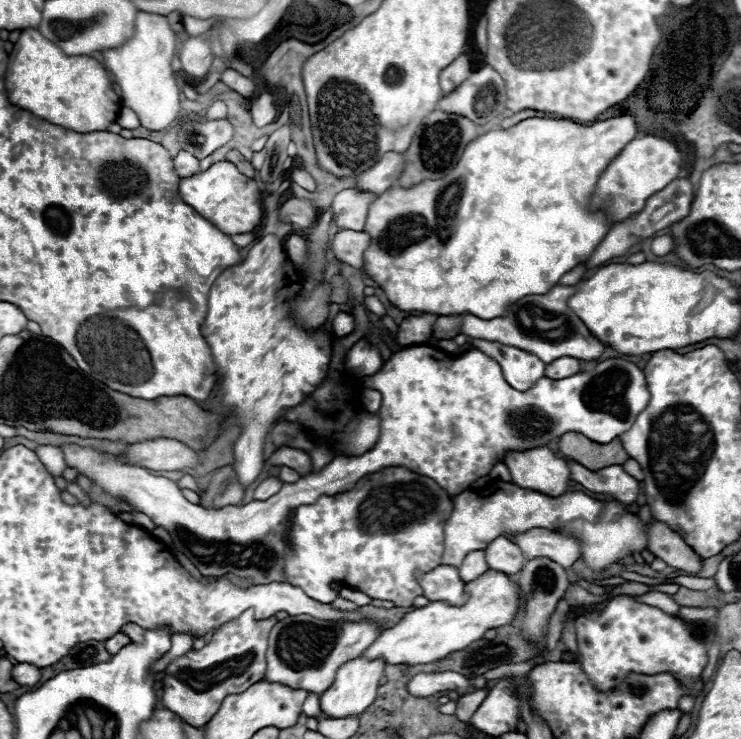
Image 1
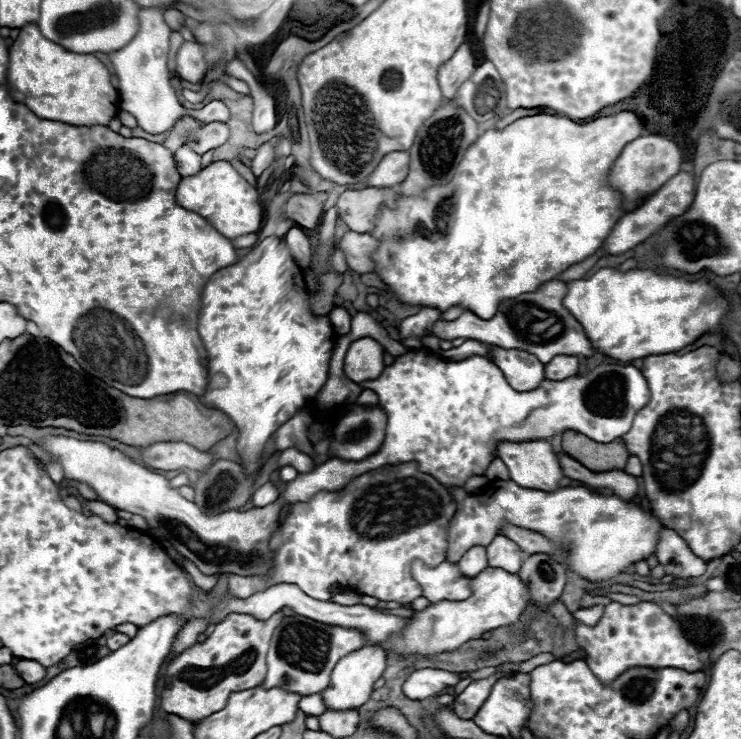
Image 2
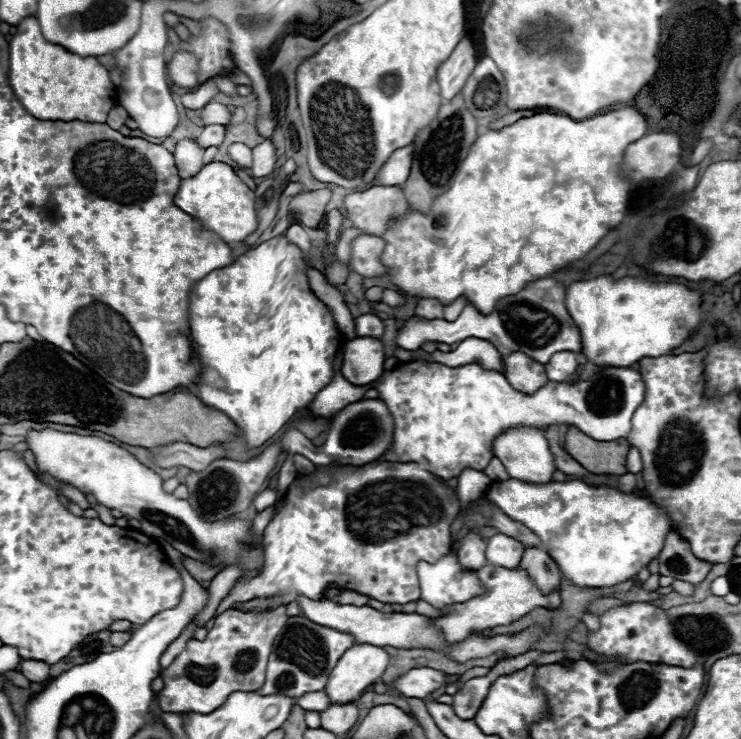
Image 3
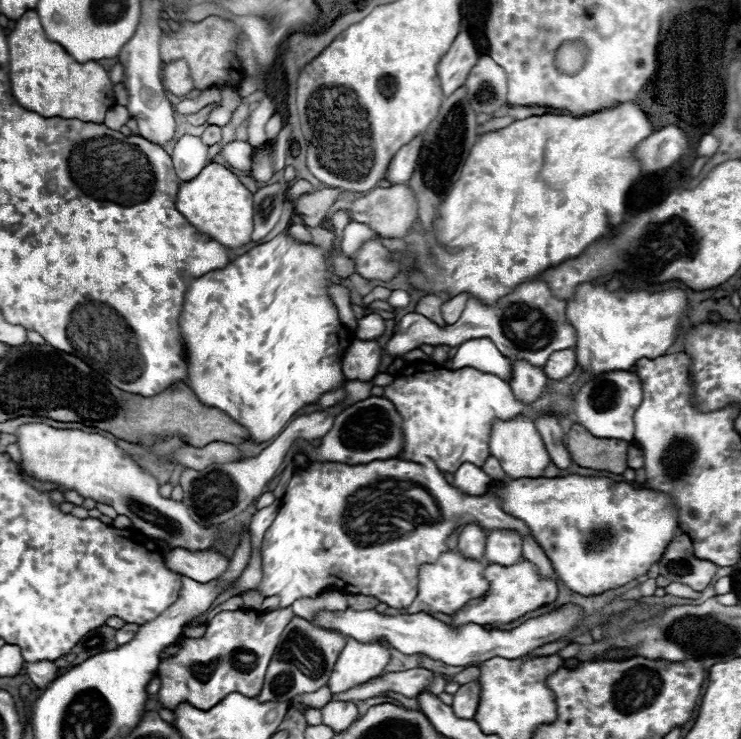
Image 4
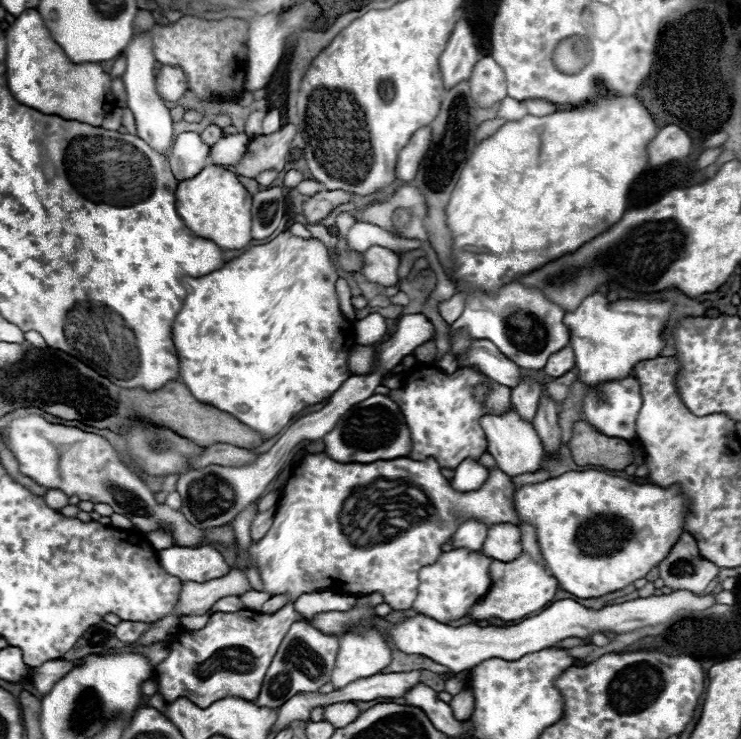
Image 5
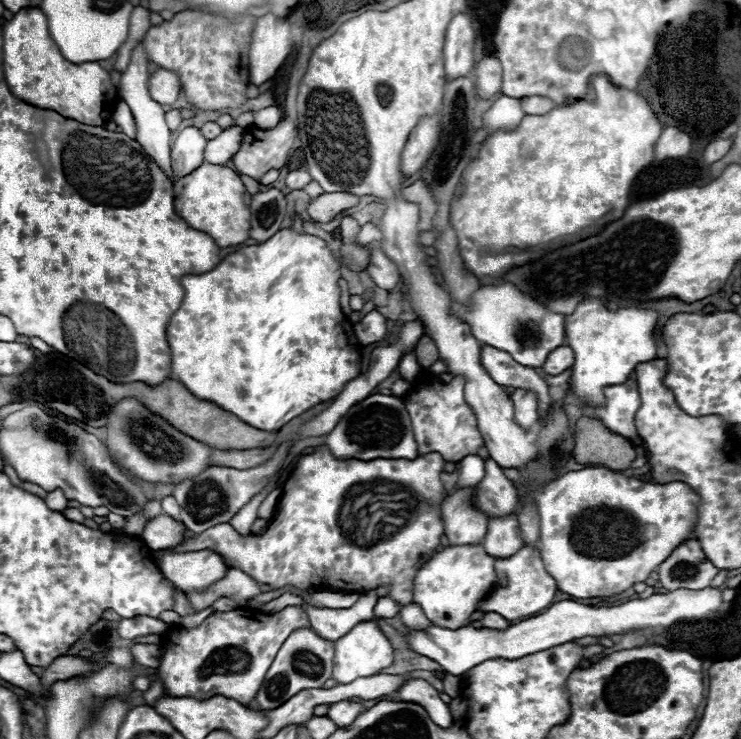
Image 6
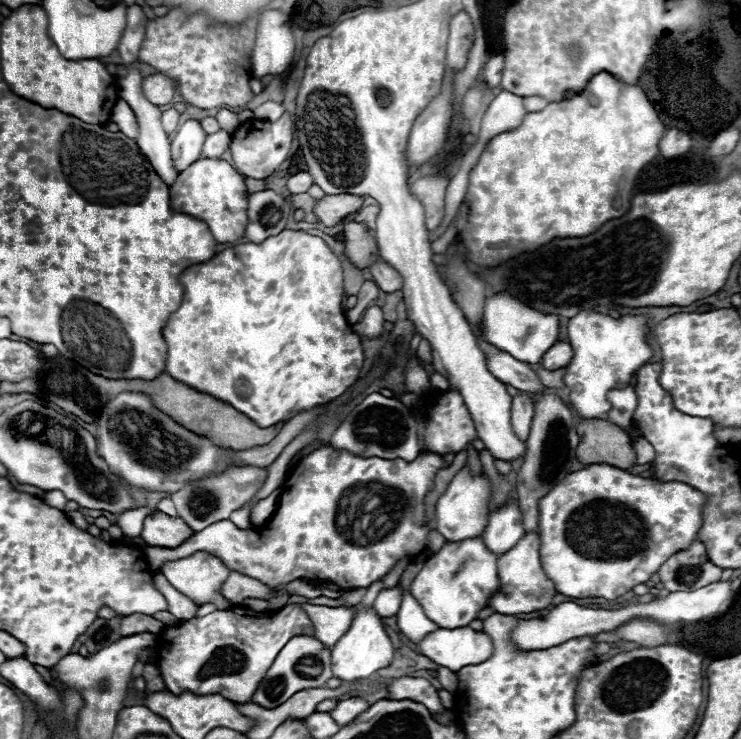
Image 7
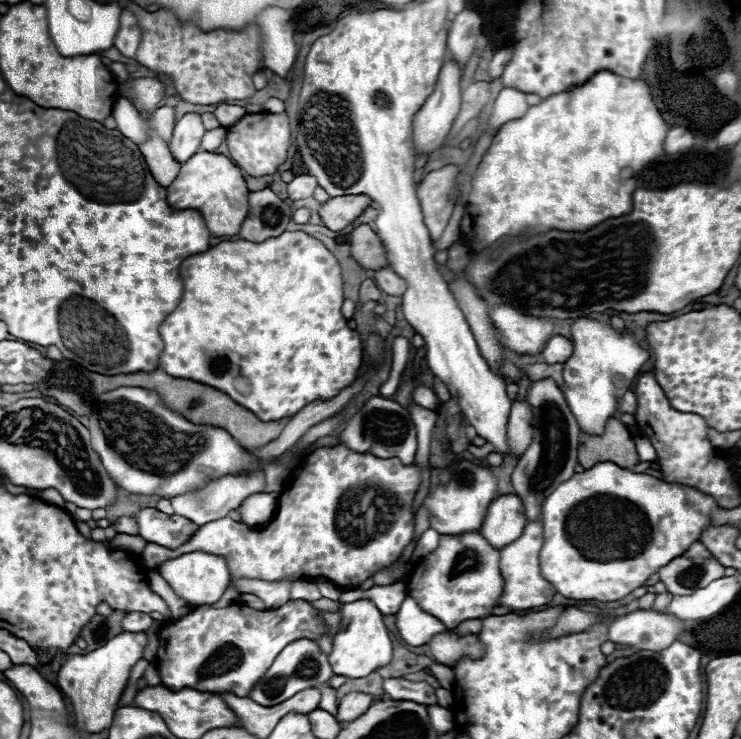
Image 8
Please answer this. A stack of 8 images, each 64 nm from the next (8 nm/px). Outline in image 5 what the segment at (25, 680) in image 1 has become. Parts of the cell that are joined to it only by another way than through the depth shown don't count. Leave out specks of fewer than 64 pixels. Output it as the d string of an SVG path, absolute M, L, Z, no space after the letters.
M62 658L50 660L50 662L42 664L42 666L38 666L36 672L32 674L32 680L34 680L36 690L38 690L42 696L48 694L50 688L52 688L60 678L64 678L70 670L74 670L74 668L76 668L74 662L68 662L68 660L62 660Z

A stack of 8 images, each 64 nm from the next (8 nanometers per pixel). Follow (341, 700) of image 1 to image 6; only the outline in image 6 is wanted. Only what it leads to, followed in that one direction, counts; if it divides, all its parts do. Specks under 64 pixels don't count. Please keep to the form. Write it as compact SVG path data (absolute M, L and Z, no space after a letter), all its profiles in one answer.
M364 620L364 622L358 622L346 636L336 640L336 644L334 644L334 674L332 674L332 678L338 684L348 684L348 682L356 680L356 678L374 676L382 668L388 668L392 664L392 658L394 658L392 644L384 636L384 632L376 624L376 620Z

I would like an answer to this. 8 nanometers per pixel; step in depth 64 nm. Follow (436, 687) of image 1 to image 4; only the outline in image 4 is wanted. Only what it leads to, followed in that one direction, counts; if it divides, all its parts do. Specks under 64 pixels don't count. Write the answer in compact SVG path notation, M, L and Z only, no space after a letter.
M412 668L412 670L404 670L404 672L392 672L392 674L384 674L378 678L372 678L360 686L354 686L342 694L332 696L332 700L342 700L342 702L356 702L356 700L368 700L374 696L380 696L384 692L396 692L402 694L406 698L414 698L418 696L422 690L428 688L430 680L432 680L432 672L426 668Z

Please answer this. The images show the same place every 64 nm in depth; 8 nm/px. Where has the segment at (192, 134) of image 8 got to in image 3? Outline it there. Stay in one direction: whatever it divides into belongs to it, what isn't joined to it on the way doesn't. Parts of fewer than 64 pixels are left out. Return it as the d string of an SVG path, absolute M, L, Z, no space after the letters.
M184 138L176 144L174 162L176 162L176 170L182 180L196 176L196 172L204 168L202 156L204 156L204 148L200 148L194 138Z

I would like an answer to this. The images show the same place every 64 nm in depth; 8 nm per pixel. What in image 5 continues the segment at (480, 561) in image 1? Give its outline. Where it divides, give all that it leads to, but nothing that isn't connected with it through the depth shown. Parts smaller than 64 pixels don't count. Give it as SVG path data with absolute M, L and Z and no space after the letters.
M464 520L458 524L456 532L450 536L454 548L468 548L468 550L482 550L486 540L488 526L482 520Z

